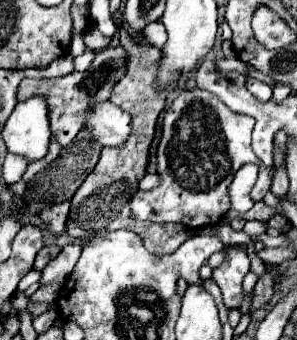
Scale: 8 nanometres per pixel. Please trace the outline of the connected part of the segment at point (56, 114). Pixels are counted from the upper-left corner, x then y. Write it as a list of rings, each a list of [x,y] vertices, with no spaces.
[[[109,46],[95,54],[95,60],[87,72],[71,72],[67,76],[61,76],[57,80],[23,80],[17,90],[17,100],[29,100],[33,96],[45,96],[49,106],[49,122],[51,122],[51,136],[61,144],[67,146],[77,132],[81,130],[81,120],[85,118],[85,112],[89,112],[89,104],[109,100],[113,84],[121,80],[125,74],[125,50],[123,46]]]

